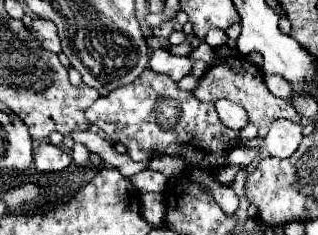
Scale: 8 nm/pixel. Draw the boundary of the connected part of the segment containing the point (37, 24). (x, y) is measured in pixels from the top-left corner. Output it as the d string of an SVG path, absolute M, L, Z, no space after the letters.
M35 18L29 30L33 32L33 36L41 42L41 46L43 46L45 50L51 50L51 52L55 52L55 54L61 54L61 40L59 40L59 36L57 36L57 28L55 28L53 22Z

